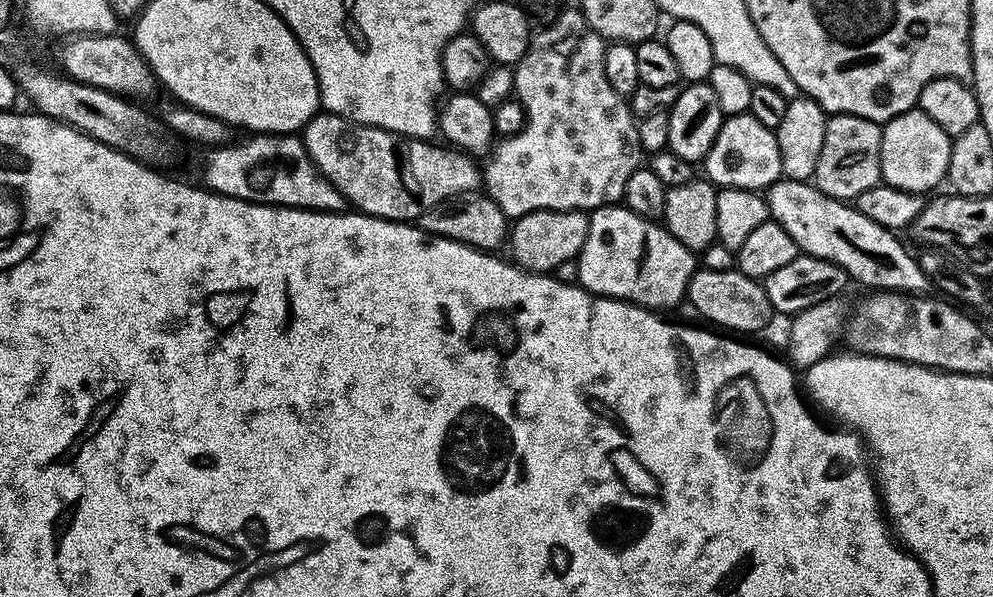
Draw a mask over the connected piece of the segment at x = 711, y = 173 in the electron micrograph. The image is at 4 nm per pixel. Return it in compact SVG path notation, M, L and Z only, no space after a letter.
M749 111L737 116L729 116L723 121L717 137L714 138L713 145L710 146L709 152L702 161L702 168L704 168L703 175L711 180L717 189L741 188L742 190L763 193L769 186L776 184L784 176L782 150L778 150L778 138L775 131L762 126L762 122L758 122L758 118L754 118Z

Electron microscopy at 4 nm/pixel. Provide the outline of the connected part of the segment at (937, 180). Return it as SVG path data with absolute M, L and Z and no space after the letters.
M915 107L911 108L909 112L898 114L894 119L887 121L883 125L883 129L882 154L880 155L880 178L883 183L894 186L898 190L917 194L925 194L924 192L938 187L940 183L942 185L945 183L950 166L953 137L948 136L946 130L942 130L942 126L938 126L938 122L934 122L934 118L930 118L925 112L920 111L919 107Z

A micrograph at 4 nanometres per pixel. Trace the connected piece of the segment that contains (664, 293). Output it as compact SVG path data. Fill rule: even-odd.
M620 204L592 209L586 242L574 264L579 287L593 296L626 300L649 310L672 308L679 300L683 301L697 267L694 253L671 236L663 223L634 214Z

